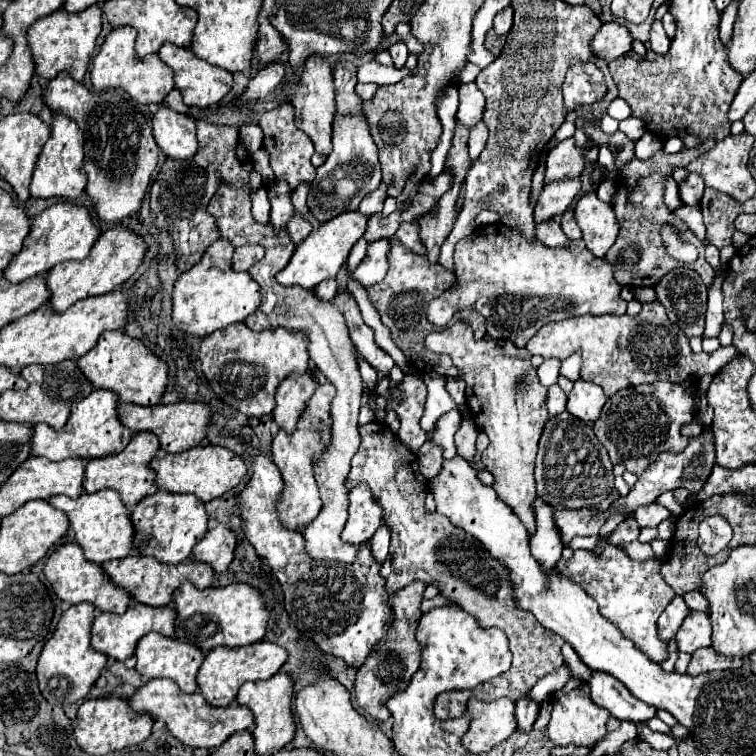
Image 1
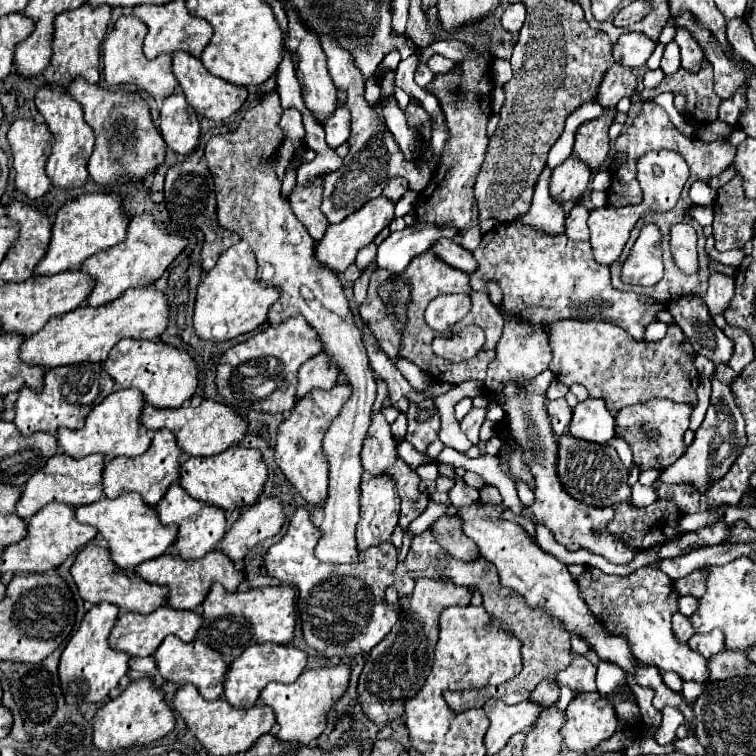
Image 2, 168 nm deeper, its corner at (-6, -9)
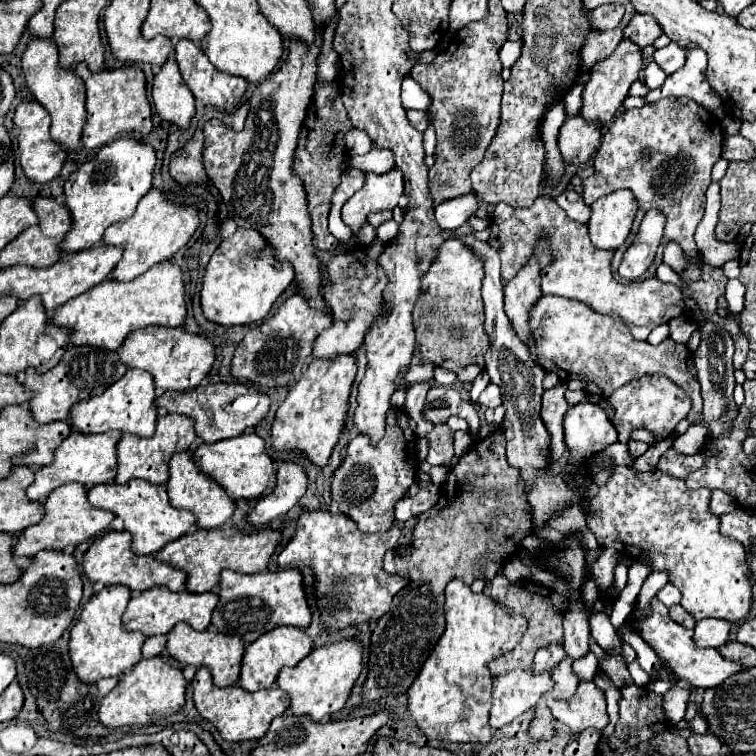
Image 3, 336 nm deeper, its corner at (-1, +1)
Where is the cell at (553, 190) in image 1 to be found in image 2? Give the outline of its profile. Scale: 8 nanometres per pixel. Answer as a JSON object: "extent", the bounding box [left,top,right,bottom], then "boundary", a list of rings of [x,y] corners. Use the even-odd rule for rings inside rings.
{"extent":[550,155,592,205],"boundary":[[[570,155],[562,165],[558,165],[552,171],[550,195],[556,197],[560,205],[578,203],[588,189],[590,177],[592,177],[592,171],[588,169],[588,165]]]}

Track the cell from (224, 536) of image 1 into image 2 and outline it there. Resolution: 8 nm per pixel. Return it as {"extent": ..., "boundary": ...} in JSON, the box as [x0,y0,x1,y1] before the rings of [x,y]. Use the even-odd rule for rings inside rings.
{"extent":[220,499,286,565],"boundary":[[[258,499],[224,535],[220,541],[220,551],[238,565],[250,547],[276,535],[284,519],[286,515],[278,499]]]}

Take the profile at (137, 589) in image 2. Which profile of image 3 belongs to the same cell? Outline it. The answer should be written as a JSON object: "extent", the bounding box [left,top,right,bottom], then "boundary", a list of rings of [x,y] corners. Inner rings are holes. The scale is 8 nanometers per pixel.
{"extent":[83,531,185,591],"boundary":[[[111,531],[95,539],[83,559],[83,571],[91,583],[103,585],[125,585],[131,591],[147,591],[155,585],[167,585],[171,591],[181,591],[185,587],[185,571],[179,571],[151,555],[131,553],[131,535],[125,531]]]}

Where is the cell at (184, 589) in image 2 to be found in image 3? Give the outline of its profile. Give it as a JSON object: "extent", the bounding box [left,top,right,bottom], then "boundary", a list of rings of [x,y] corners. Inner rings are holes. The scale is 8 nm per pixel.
{"extent":[155,527,281,593],"boundary":[[[217,527],[217,529],[197,529],[191,531],[177,541],[165,545],[155,559],[181,569],[187,573],[187,591],[191,593],[205,593],[205,591],[215,591],[219,585],[219,573],[223,569],[233,569],[239,573],[259,573],[267,569],[267,563],[271,555],[275,553],[277,545],[281,543],[281,531],[271,529],[271,527],[259,527],[257,531],[243,531],[235,527]]]}

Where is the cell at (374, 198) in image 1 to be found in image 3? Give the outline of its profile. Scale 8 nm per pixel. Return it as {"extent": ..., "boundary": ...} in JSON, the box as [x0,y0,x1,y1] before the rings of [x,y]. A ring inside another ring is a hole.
{"extent":[351,149,395,173],"boundary":[[[371,149],[367,155],[353,155],[351,163],[363,163],[365,173],[387,173],[395,167],[393,153],[389,149]]]}

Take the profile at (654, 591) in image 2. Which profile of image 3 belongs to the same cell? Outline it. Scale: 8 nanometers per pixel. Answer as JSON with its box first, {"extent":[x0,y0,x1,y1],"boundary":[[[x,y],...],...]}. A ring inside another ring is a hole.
{"extent":[629,599,745,689],"boundary":[[[653,599],[651,607],[653,607],[653,615],[651,617],[639,619],[633,613],[631,619],[629,619],[629,625],[655,649],[655,653],[659,657],[663,657],[667,661],[667,665],[675,671],[677,679],[687,681],[691,687],[713,689],[713,687],[719,687],[727,677],[731,677],[731,675],[735,675],[735,673],[745,669],[739,663],[723,659],[721,653],[715,651],[715,649],[701,649],[701,647],[697,647],[695,641],[693,641],[693,631],[689,631],[683,625],[671,621],[671,617],[667,613],[667,607],[659,599]]]}

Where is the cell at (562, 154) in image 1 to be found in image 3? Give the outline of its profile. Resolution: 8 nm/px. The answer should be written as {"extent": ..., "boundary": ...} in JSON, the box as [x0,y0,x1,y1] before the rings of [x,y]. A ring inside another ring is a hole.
{"extent":[581,39,643,125],"boundary":[[[621,39],[617,49],[607,59],[603,59],[603,61],[599,61],[599,63],[595,63],[591,67],[591,79],[587,81],[585,91],[583,91],[583,109],[581,109],[581,115],[591,119],[591,121],[599,121],[601,125],[607,125],[613,119],[615,111],[625,101],[631,83],[639,77],[641,67],[643,67],[641,49],[633,41]]]}

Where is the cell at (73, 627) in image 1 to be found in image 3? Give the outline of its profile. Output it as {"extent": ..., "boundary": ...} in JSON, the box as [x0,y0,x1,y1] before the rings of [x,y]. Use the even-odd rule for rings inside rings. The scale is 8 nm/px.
{"extent":[69,585,147,683],"boundary":[[[107,585],[83,605],[69,639],[69,655],[81,681],[97,683],[103,677],[123,675],[141,661],[141,647],[147,637],[139,631],[127,631],[121,623],[129,599],[131,591],[125,585]]]}

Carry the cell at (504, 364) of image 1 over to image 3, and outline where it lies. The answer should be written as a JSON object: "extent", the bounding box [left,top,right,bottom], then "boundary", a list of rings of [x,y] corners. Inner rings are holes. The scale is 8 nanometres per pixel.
{"extent":[505,237,551,341],"boundary":[[[539,237],[539,245],[527,265],[523,265],[517,277],[505,285],[505,313],[521,341],[533,341],[529,331],[529,309],[541,297],[541,271],[551,261],[551,247],[547,245],[545,237]]]}

